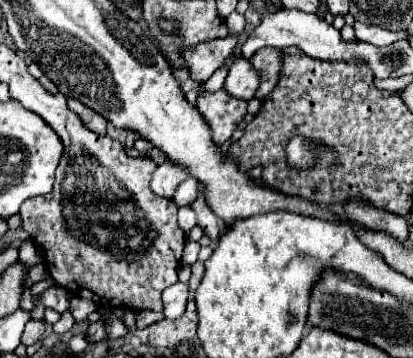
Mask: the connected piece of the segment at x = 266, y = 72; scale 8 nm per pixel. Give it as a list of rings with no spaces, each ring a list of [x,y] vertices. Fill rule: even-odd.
[[[263,48],[263,50],[259,50],[249,62],[251,62],[251,66],[259,72],[259,88],[257,88],[257,92],[255,92],[255,98],[257,100],[263,100],[273,88],[275,88],[275,84],[277,84],[277,76],[279,76],[279,64],[281,62],[275,62],[275,58],[279,58],[279,50],[275,50],[275,48]]]

